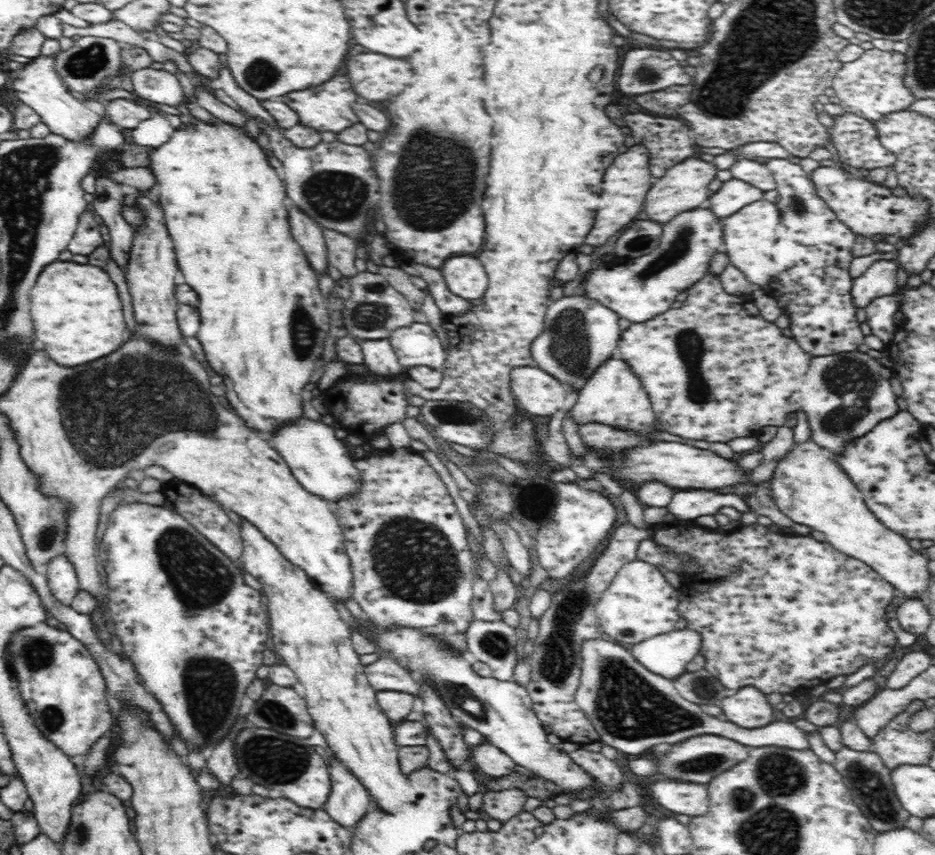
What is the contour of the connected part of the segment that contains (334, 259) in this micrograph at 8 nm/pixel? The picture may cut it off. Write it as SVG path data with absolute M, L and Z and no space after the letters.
M338 231L324 232L327 244L327 260L334 264L343 276L354 276L358 270L356 264L356 240L348 235L340 234Z

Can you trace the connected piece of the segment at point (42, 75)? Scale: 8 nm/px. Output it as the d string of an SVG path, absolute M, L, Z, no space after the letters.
M41 54L32 58L24 68L11 74L10 99L15 104L22 102L36 111L37 116L42 116L44 124L52 134L63 136L71 142L82 142L90 138L99 126L100 116L90 110L87 103L68 88L64 78L56 70L55 56Z

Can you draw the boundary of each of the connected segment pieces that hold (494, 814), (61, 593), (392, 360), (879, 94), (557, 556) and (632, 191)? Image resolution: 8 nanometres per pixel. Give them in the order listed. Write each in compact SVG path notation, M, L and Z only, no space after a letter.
M518 788L483 793L482 815L504 824L523 812L527 794Z
M58 555L50 559L45 567L49 590L53 598L71 606L73 598L81 591L80 583L73 564L66 556Z
M388 339L360 342L364 353L366 369L376 376L404 376L404 367L400 365Z
M874 47L865 50L858 59L844 63L833 76L831 87L845 112L864 117L875 126L885 114L908 109L918 99L913 98L912 90L904 86L904 76L905 54Z
M580 481L556 483L558 512L554 510L552 518L536 532L537 556L548 577L566 578L574 568L596 550L596 544L604 540L608 528L616 522L616 508L608 497L590 490Z
M636 143L623 149L616 156L616 160L613 160L612 164L604 170L602 202L600 202L596 224L594 224L592 232L590 232L590 236L586 238L586 244L602 246L612 236L616 236L622 228L626 228L632 220L636 220L636 216L640 214L640 208L644 208L645 196L655 182L656 178L649 174L649 154L646 148L642 144Z

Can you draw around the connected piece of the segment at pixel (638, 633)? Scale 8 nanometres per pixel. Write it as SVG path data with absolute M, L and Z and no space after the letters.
M633 560L624 564L612 579L612 584L603 592L596 604L598 626L605 637L614 642L638 644L659 634L672 632L678 622L679 592L662 576L652 564Z

